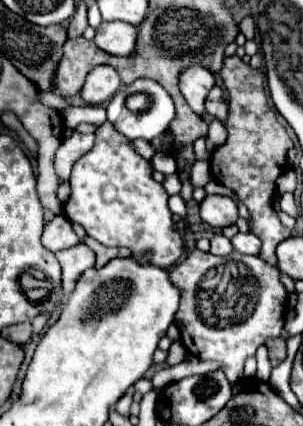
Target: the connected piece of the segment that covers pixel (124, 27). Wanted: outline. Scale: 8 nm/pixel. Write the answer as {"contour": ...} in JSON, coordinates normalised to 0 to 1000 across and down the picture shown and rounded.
{"contour":[[[333,52],[314,80],[314,99],[333,117],[373,131],[426,131],[446,117],[452,66],[413,52]]]}

